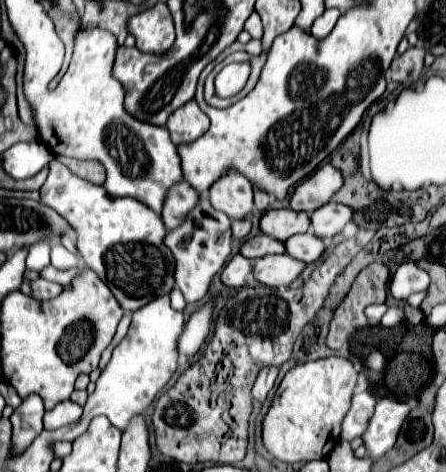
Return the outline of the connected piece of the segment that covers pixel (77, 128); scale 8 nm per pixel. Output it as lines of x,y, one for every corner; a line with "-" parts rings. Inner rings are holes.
86,26
76,32
74,38
74,54
70,68
62,76
60,84
52,91
42,94
42,98
32,98
28,100
32,107
32,116
38,128
38,140
46,146
52,146
56,142
62,144
62,148
52,150
56,156
68,156
76,160
96,160
104,166
106,170
106,180
102,188
116,198
136,198
154,212
162,210
162,200
166,196
166,188
170,188
174,182
182,180
182,170
180,170
180,160
176,146
172,144
168,132
164,126
154,126
146,124
142,120
136,120
132,114
126,112
124,108
124,86
112,76
112,66
114,66
114,56
116,56
116,36
108,30
96,28
96,26

